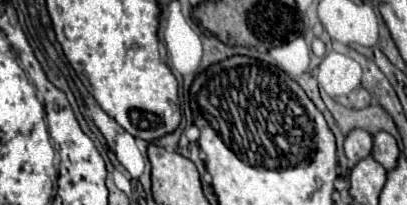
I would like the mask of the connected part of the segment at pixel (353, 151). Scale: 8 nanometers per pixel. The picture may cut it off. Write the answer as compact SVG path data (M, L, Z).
M351 130L345 138L345 154L349 162L359 162L371 154L373 148L373 136L365 130Z

